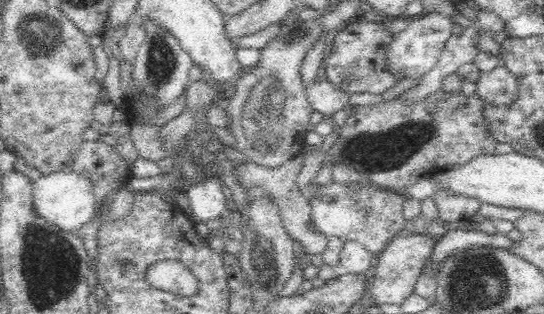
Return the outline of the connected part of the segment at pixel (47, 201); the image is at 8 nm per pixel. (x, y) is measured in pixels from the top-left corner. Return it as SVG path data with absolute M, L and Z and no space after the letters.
M58 171L37 179L32 190L32 199L35 215L45 220L49 227L78 237L83 227L92 220L95 210L91 183L86 176L80 176L75 172Z

